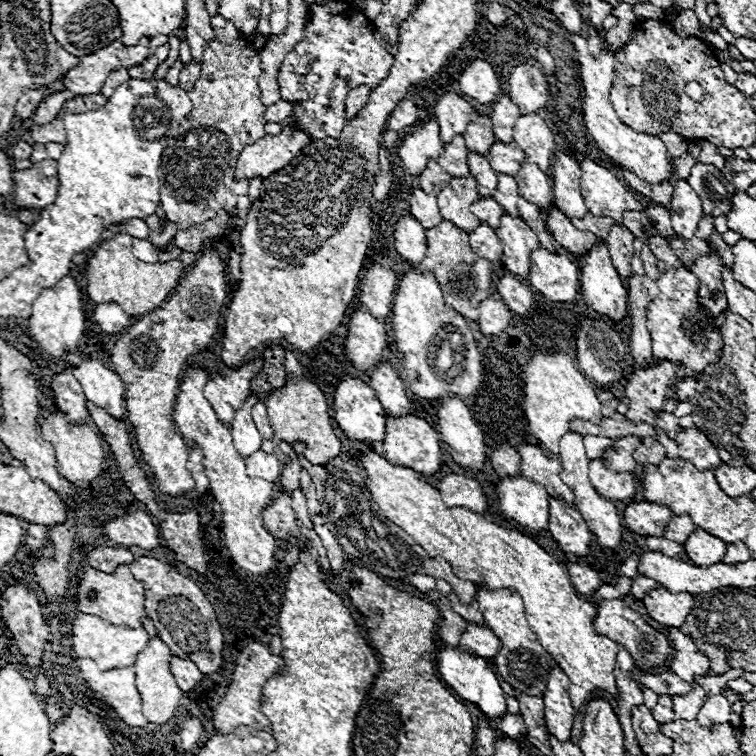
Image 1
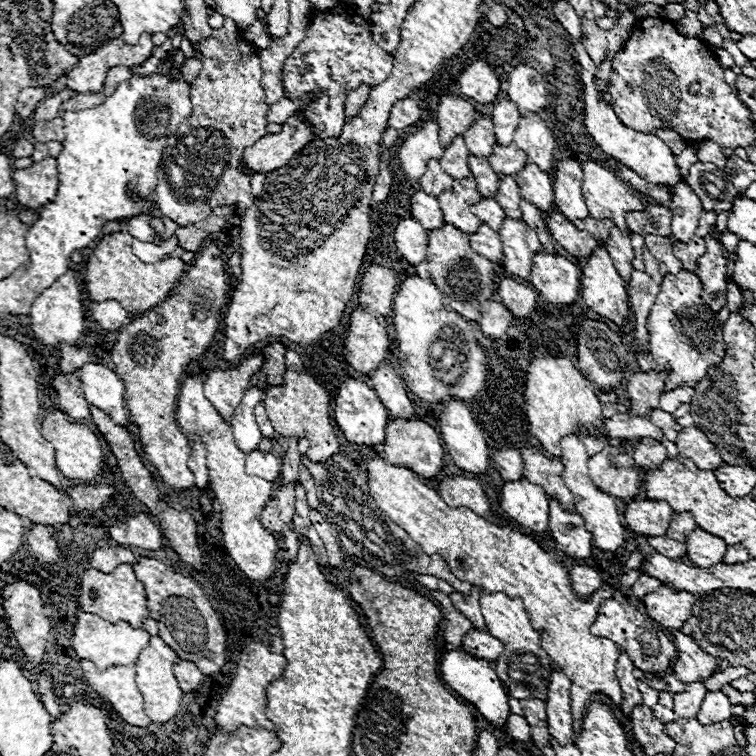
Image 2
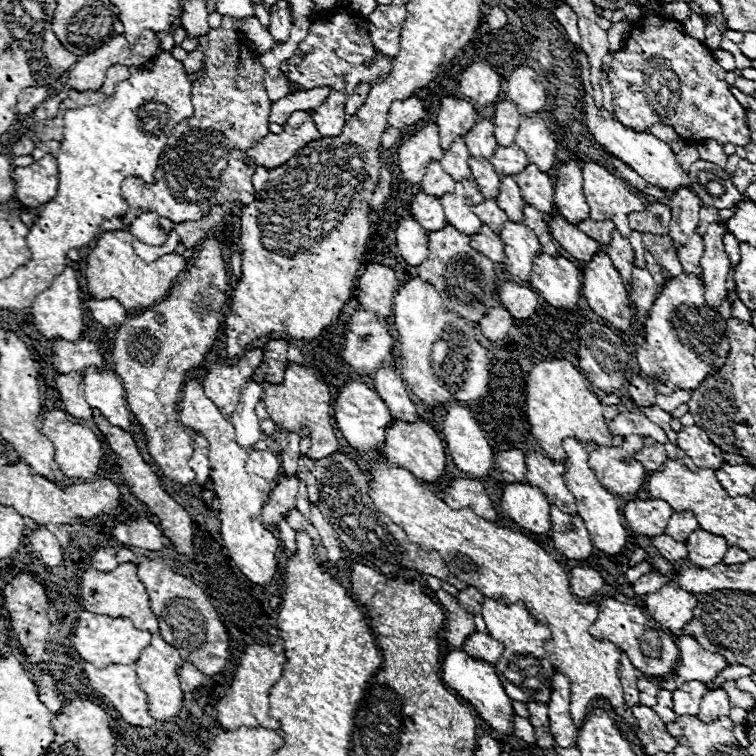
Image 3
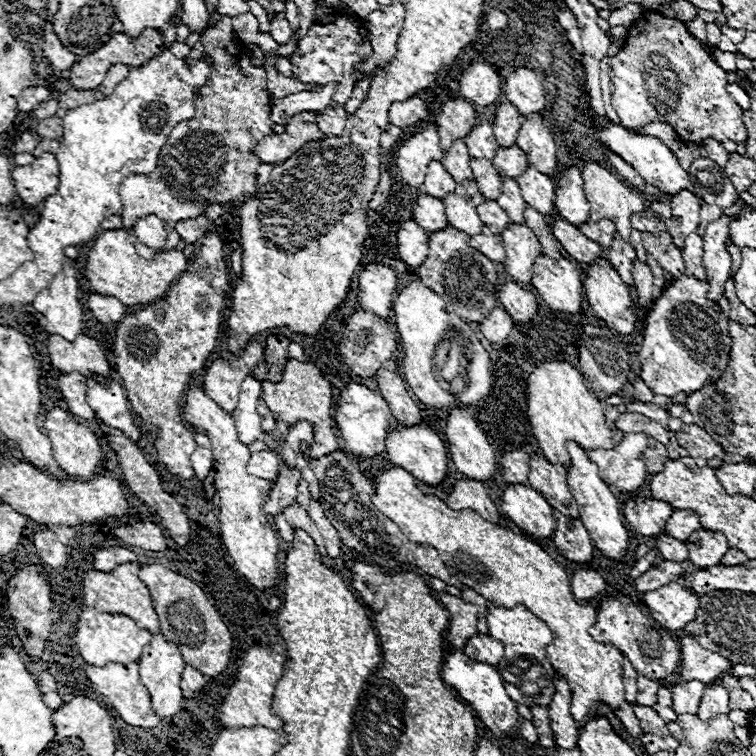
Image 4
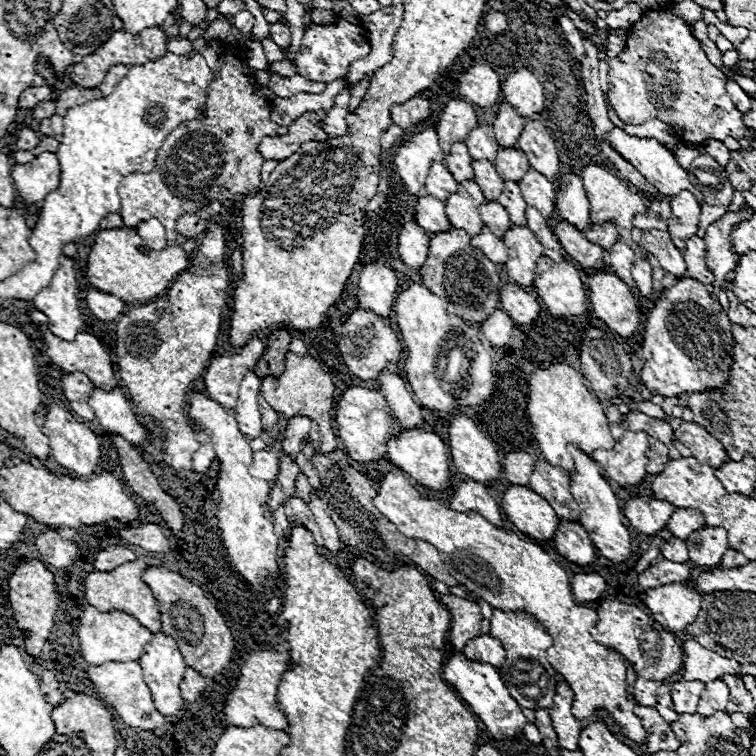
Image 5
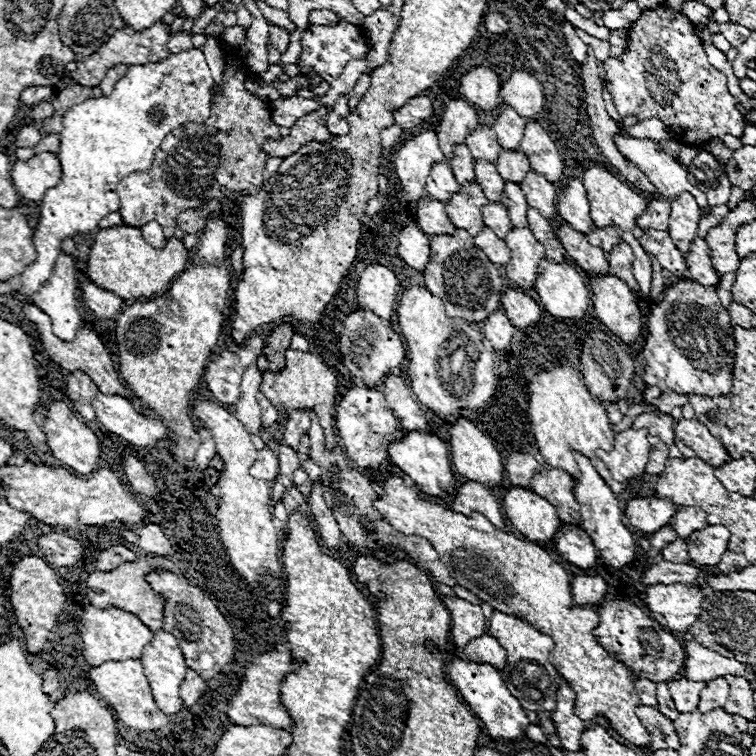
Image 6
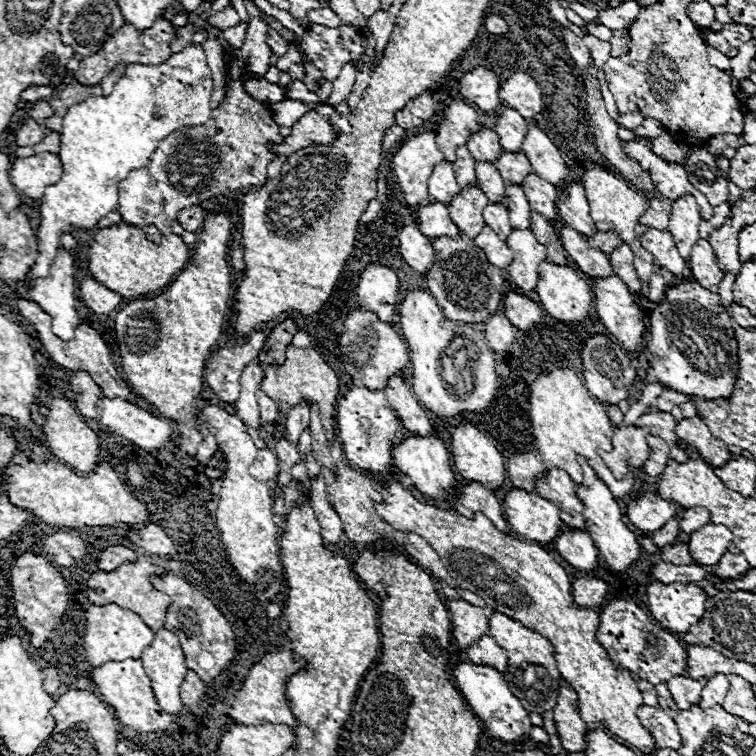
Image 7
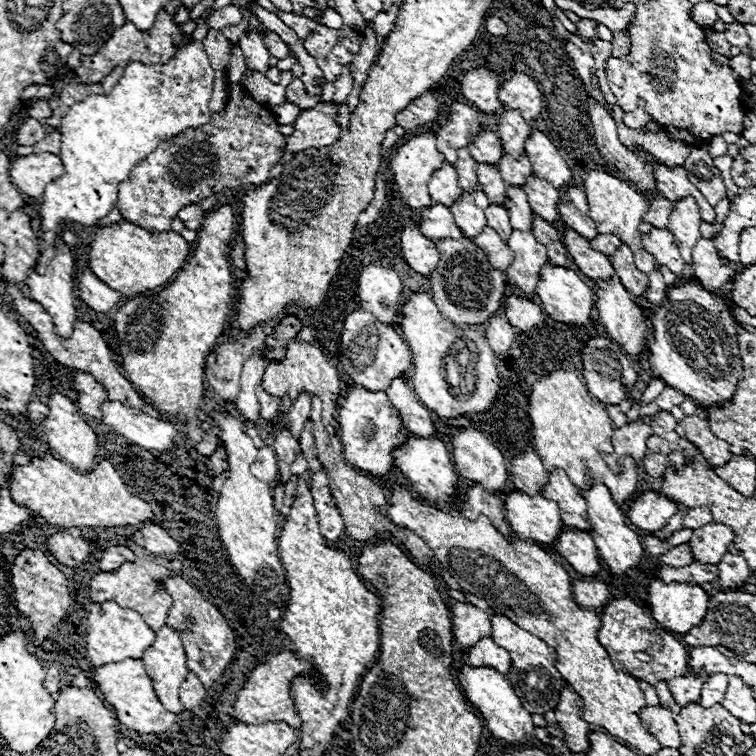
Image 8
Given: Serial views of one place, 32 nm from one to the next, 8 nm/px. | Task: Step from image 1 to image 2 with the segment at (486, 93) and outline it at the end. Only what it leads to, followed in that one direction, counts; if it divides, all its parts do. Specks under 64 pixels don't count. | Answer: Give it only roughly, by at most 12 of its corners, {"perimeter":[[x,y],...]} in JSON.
{"perimeter":[[484,60],[458,78],[462,94],[478,104],[498,100],[500,80]]}

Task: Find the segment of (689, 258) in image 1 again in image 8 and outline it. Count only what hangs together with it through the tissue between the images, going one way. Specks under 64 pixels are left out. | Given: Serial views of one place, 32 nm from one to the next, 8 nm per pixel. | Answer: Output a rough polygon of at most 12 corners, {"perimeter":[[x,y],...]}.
{"perimeter":[[700,238],[694,246],[694,278],[708,290],[736,274],[720,262],[714,244]]}

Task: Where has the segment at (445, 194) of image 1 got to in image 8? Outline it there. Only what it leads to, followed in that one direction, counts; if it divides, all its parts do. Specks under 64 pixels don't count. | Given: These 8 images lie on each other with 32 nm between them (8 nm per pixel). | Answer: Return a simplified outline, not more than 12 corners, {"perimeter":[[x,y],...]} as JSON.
{"perimeter":[[474,188],[448,206],[468,238],[486,226],[486,194]]}

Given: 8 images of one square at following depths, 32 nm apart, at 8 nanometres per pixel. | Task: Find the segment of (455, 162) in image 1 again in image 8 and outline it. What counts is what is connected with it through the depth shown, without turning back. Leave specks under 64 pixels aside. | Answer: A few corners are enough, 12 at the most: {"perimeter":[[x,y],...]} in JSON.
{"perimeter":[[468,148],[458,150],[454,164],[458,186],[478,188],[476,160]]}

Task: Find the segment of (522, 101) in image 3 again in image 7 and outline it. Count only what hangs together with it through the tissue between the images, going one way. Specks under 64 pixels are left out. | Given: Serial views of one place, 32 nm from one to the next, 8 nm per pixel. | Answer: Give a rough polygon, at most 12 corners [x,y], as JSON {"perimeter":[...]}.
{"perimeter":[[514,72],[500,86],[502,104],[526,120],[544,106],[540,84]]}

